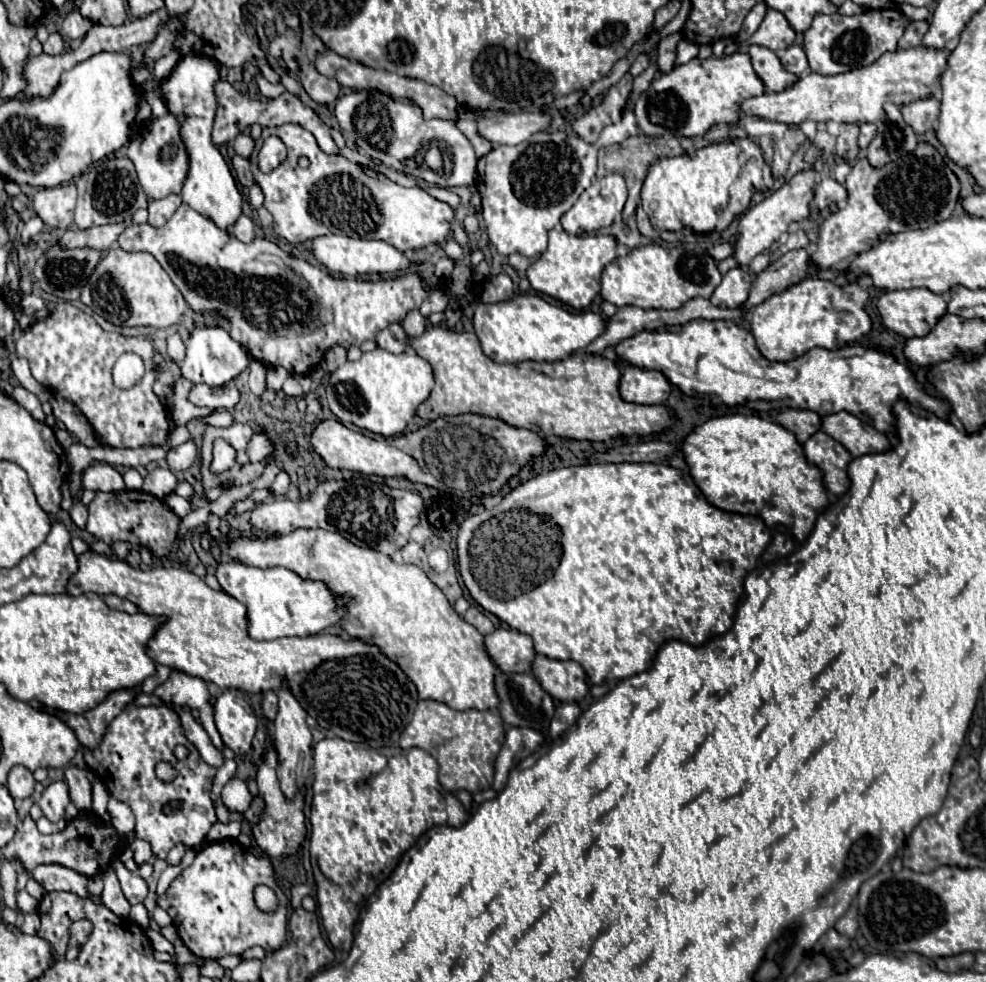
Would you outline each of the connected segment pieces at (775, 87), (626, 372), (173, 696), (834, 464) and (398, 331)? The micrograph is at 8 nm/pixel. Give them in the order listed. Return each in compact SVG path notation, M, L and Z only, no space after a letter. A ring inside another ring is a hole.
M751 45L749 57L755 73L765 85L765 91L777 93L777 91L783 91L787 85L791 85L791 81L795 81L795 75L783 69L779 57L771 49L761 45Z
M633 365L623 367L619 381L619 395L627 403L639 405L659 405L667 401L671 391L671 383L659 371L639 369Z
M173 669L169 679L161 683L153 693L167 703L197 709L203 725L215 725L213 709L209 705L209 691L203 679Z
M817 431L803 443L803 455L811 465L821 469L823 485L833 497L841 497L849 489L847 463L851 455L833 437Z
M391 323L387 329L379 331L377 345L389 353L403 353L407 349L407 335L399 323Z

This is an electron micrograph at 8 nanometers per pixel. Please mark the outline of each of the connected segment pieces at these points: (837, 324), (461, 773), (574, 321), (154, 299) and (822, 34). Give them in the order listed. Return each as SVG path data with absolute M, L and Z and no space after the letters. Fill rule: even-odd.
M805 279L757 305L751 311L751 333L757 349L769 361L791 361L813 347L839 349L871 331L865 301L867 293L857 283L841 287L823 279Z
M419 701L413 721L401 733L399 745L403 749L419 747L429 751L439 763L439 783L455 791L483 791L489 789L495 775L495 759L505 741L503 719L493 711L455 711L445 703L437 701Z
M523 293L499 303L477 301L473 305L473 329L481 341L483 353L497 363L515 363L527 359L561 361L595 341L603 329L607 329L607 319L591 309L567 311L547 303L539 295Z
M115 247L103 253L81 291L81 301L105 321L119 327L171 327L179 323L187 309L181 291L151 253L127 253Z
M873 9L855 17L845 17L839 13L817 15L813 19L813 25L805 31L803 49L807 53L807 61L813 73L819 73L819 75L845 73L855 67L873 63L885 51L895 51L897 41L903 35L907 25L909 25L909 19L897 9Z

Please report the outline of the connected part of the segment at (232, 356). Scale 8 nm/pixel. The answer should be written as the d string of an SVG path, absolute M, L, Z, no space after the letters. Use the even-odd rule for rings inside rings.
M201 325L193 327L187 339L187 359L181 363L181 373L191 383L205 383L209 387L223 387L239 373L243 373L251 363L249 351L237 343L223 327Z

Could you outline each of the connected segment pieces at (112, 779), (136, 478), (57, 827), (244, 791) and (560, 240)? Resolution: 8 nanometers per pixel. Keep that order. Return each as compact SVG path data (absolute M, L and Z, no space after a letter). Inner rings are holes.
M129 703L109 725L95 749L83 749L83 761L87 769L103 781L109 795L125 801L135 813L135 837L151 843L153 853L165 859L175 843L185 843L185 847L195 847L203 843L207 831L217 821L213 801L211 801L211 781L215 777L215 767L207 765L195 745L187 741L179 725L179 717L169 705L161 707L137 707ZM183 743L189 749L185 761L177 761L173 747ZM153 763L171 763L177 769L173 781L161 781L153 773Z
M127 469L123 479L125 479L127 489L141 489L141 485L143 485L143 477L139 475L137 469Z
M47 817L37 819L37 829L39 829L41 833L57 833L57 831L61 831L65 825L67 825L65 819L59 819L59 821L49 821Z
M233 777L225 783L221 791L221 799L231 811L239 811L239 813L245 813L253 803L253 795L249 793L247 783L239 777Z
M549 231L549 247L543 253L543 257L535 259L527 271L525 277L529 279L531 289L551 295L565 305L573 309L587 309L595 295L599 293L599 279L601 271L607 263L611 263L615 253L615 239L607 235L569 235L565 231Z

